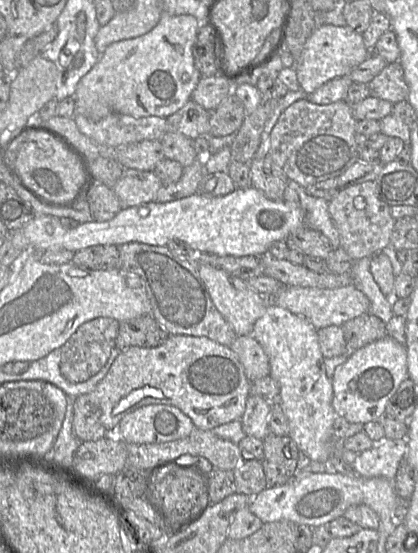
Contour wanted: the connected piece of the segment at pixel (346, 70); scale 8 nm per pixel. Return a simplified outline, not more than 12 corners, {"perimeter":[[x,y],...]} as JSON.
{"perimeter":[[317,25],[294,66],[311,94],[369,55],[349,26]]}

